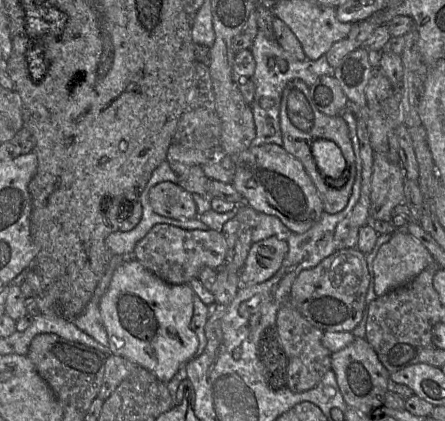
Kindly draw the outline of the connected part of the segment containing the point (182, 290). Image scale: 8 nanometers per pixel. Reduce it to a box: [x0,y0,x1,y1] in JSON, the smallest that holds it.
[99,259,199,381]

